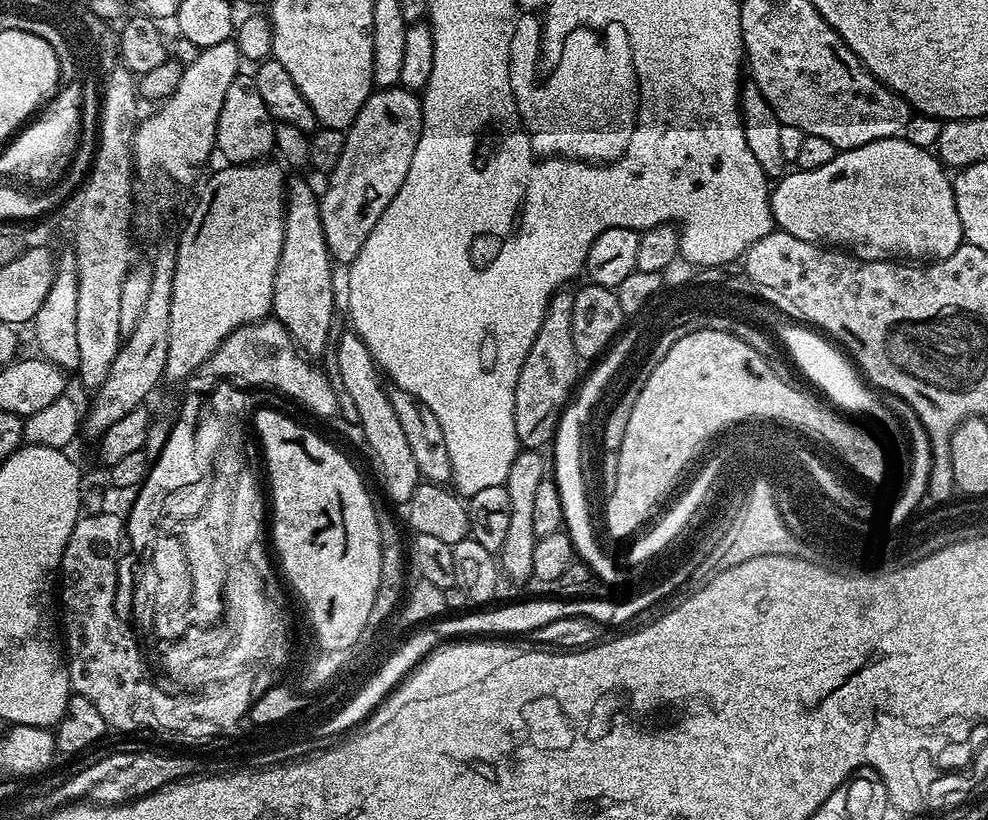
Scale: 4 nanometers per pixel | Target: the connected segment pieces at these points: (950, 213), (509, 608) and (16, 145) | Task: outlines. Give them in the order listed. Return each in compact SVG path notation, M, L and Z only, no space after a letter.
M905 138L875 140L866 146L837 151L833 160L826 162L826 166L818 166L818 170L806 170L805 172L799 170L789 171L775 181L774 187L770 192L770 199L772 201L772 218L775 227L779 231L786 234L794 234L794 238L802 238L811 244L831 246L837 250L843 250L860 260L903 258L908 262L935 262L950 258L950 254L954 254L954 250L958 250L958 246L965 243L962 222L958 222L958 206L954 202L954 190L952 189L952 180L949 173L929 149L914 146Z
M608 598L544 599L548 600L520 600L517 604L504 604L501 608L492 606L487 610L472 610L467 614L457 615L455 619L441 618L435 622L428 622L417 627L411 635L416 640L418 663L421 664L423 660L427 660L445 642L455 641L452 640L455 636L468 636L471 632L525 632L525 634L531 634L538 627L568 617L583 617L585 620L599 621L601 624L608 626L611 625L611 620L616 616L616 608L611 604L611 599Z
M77 79L67 81L56 95L43 105L39 115L31 122L25 123L11 137L10 143L7 145L9 148L4 152L5 162L24 164L20 168L21 174L36 182L44 182L51 176L54 176L53 178L63 177L73 160L77 144L80 141L83 102L82 84Z

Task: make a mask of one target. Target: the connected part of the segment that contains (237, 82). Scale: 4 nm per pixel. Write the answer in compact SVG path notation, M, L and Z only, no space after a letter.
M241 74L230 82L230 90L226 90L226 98L222 101L222 114L218 114L216 127L217 153L225 156L228 164L254 164L265 159L269 151L273 151L276 142L277 121L272 119L266 102L262 102L262 94L258 94L258 86L251 75Z

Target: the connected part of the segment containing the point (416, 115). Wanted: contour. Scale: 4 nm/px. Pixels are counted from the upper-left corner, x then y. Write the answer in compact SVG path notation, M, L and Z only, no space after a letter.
M403 86L384 88L373 91L363 104L362 110L355 116L354 122L346 130L343 152L338 166L332 169L327 177L328 185L319 197L322 230L326 234L328 253L337 265L347 266L354 258L358 258L358 250L362 250L362 242L370 238L370 230L378 226L378 218L394 202L394 194L402 190L402 182L406 182L406 173L410 170L410 162L414 162L414 149L418 147L418 138L422 134L421 97L409 92Z

